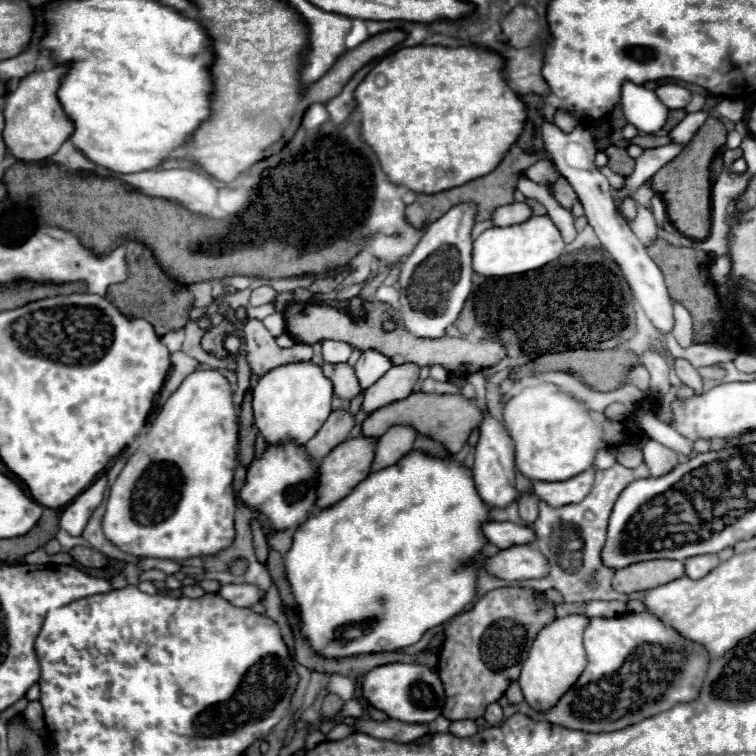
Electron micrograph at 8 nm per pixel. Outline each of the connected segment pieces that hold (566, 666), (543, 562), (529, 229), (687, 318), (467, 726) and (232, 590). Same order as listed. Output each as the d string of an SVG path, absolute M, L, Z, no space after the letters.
M573 614L553 620L549 626L545 626L539 632L537 640L531 646L527 660L523 662L521 676L519 676L519 686L523 690L525 702L533 710L537 710L541 714L551 710L585 670L587 656L585 656L585 648L583 648L583 632L585 632L587 624L589 624L587 616Z
M523 544L501 550L497 556L489 558L487 570L503 580L543 578L549 574L549 562L539 552L539 548L533 544Z
M533 216L523 224L507 228L489 228L473 242L473 270L479 276L511 276L537 270L553 262L565 248L565 242L549 216Z
M675 302L675 328L673 328L673 336L679 342L681 348L691 346L693 342L693 322L691 322L691 314L687 312L685 306Z
M457 720L457 722L451 722L449 732L459 738L469 738L477 732L477 724L473 720Z
M225 584L221 586L219 594L233 606L247 606L247 608L255 606L263 598L261 590L255 584Z

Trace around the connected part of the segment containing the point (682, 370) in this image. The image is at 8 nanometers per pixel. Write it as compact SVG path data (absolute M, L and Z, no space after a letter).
M677 358L675 360L675 372L677 376L681 378L683 384L687 384L689 388L695 390L695 394L703 394L703 382L701 382L701 376L697 374L697 370L683 358Z

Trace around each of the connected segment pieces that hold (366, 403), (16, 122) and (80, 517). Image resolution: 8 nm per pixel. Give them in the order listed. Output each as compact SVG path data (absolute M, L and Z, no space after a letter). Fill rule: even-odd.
M399 364L391 366L385 376L381 376L373 386L365 390L365 400L363 400L363 410L365 412L375 412L391 402L403 400L413 392L413 386L419 378L419 366L417 364Z
M55 64L49 70L37 70L27 74L25 78L19 80L17 88L7 96L5 102L5 130L3 130L3 138L7 144L7 150L25 162L39 162L45 160L49 156L53 156L61 144L73 134L75 126L73 120L65 114L59 98L57 98L57 90L61 86L63 76L67 74L69 64Z
M103 474L81 496L77 496L63 510L63 514L61 514L61 528L67 530L71 536L81 536L81 532L87 526L93 510L103 502L105 488L107 488L107 476Z

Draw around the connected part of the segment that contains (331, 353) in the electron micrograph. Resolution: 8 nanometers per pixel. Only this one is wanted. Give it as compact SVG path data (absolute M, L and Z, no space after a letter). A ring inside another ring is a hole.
M325 340L323 342L323 360L325 362L347 362L353 352L353 346L347 342L337 342L337 340Z

